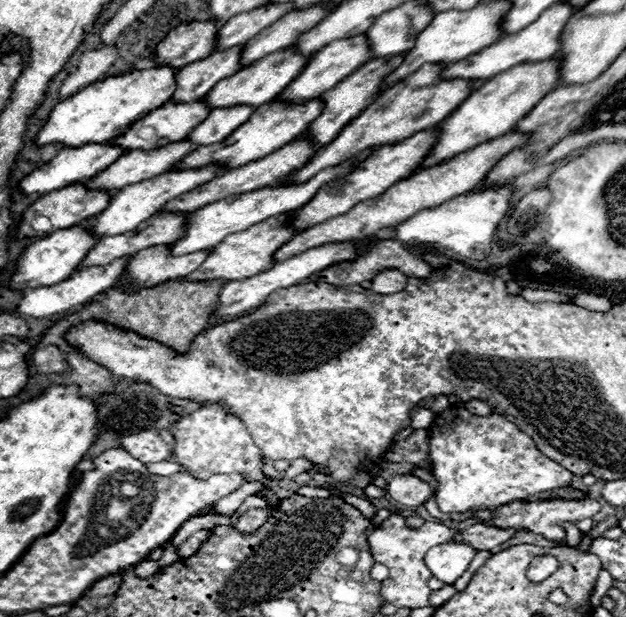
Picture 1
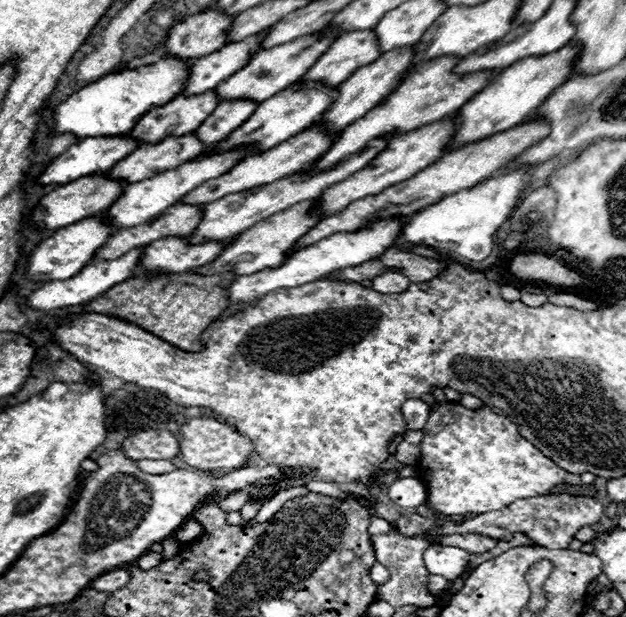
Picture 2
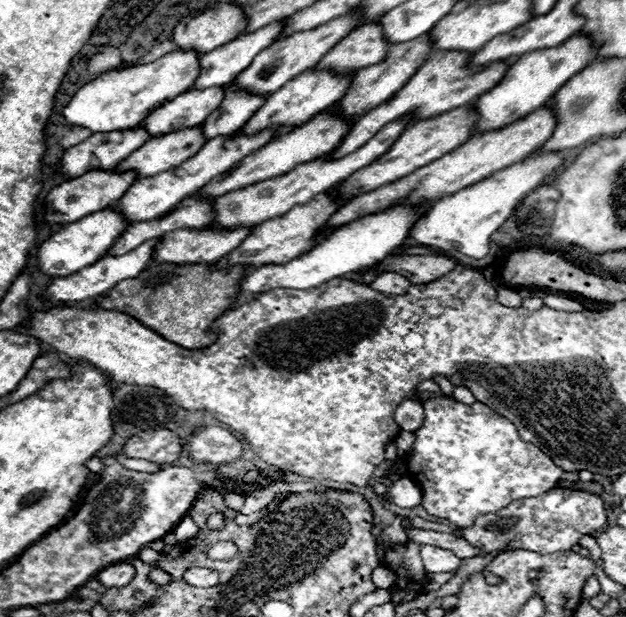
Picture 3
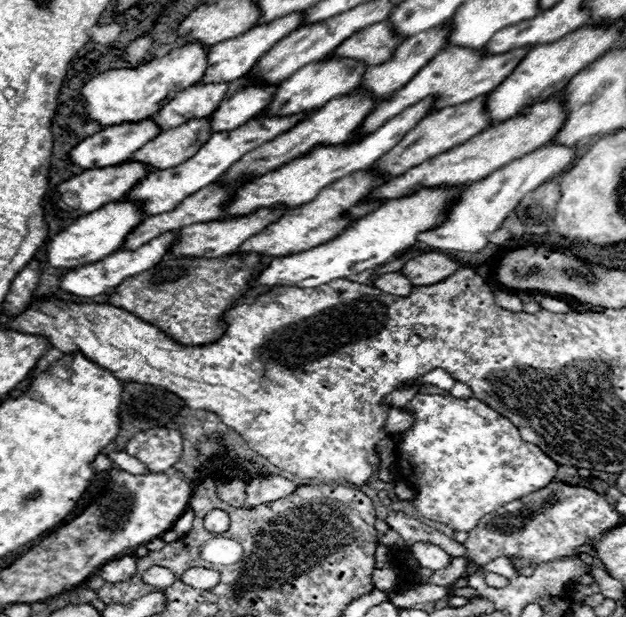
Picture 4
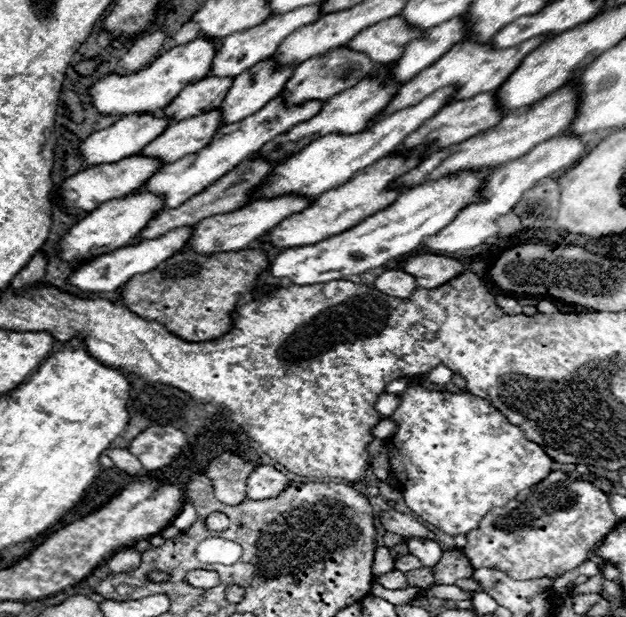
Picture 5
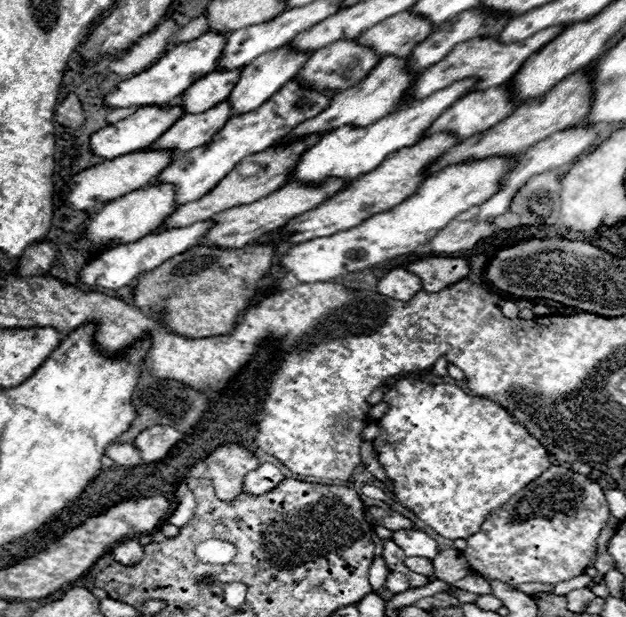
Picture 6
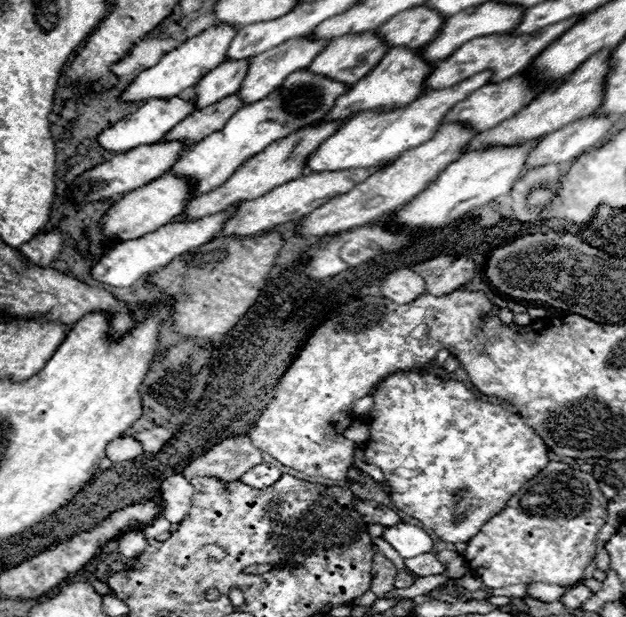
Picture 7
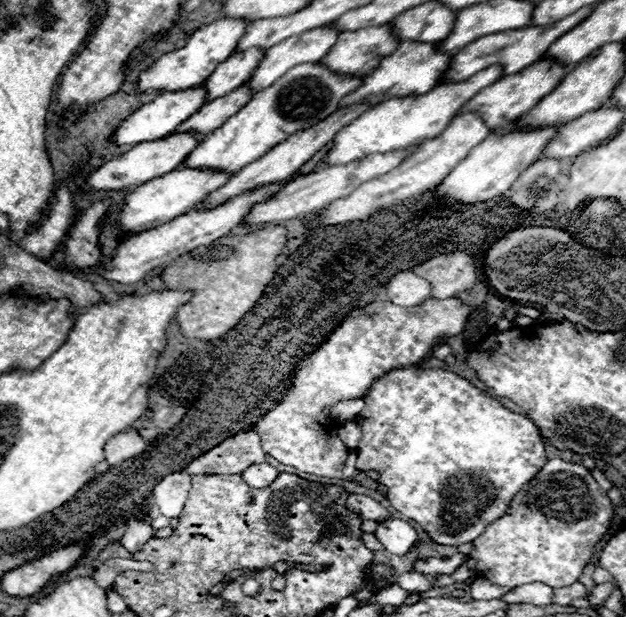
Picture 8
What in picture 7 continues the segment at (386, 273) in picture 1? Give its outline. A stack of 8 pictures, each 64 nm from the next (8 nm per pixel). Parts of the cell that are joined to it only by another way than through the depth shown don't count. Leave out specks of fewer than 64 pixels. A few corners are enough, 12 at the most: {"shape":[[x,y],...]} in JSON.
{"shape":[[398,268],[380,290],[396,304],[410,304],[426,292],[412,270]]}

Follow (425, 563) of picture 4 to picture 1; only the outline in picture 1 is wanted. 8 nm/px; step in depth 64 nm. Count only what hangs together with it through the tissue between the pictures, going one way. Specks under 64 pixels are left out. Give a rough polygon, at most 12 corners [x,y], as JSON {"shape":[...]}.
{"shape":[[448,540],[426,554],[434,578],[454,584],[476,550]]}

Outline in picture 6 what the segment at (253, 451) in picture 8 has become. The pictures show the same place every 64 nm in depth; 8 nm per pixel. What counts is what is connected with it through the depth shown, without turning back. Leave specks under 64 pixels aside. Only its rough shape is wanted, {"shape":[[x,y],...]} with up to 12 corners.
{"shape":[[224,444],[190,470],[212,480],[216,496],[232,502],[258,458],[244,446]]}

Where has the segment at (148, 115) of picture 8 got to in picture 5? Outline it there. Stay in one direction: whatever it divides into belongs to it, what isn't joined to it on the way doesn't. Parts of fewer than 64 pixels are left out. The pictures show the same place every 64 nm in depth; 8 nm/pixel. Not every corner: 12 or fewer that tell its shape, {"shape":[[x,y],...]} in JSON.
{"shape":[[152,114],[122,118],[90,134],[80,158],[90,166],[138,154],[168,126]]}

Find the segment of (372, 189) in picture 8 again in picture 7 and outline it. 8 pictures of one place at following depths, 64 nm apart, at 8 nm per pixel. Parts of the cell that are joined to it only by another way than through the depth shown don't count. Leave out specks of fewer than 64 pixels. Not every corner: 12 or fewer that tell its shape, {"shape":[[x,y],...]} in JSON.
{"shape":[[442,126],[422,146],[300,220],[302,238],[394,212],[472,138]]}

